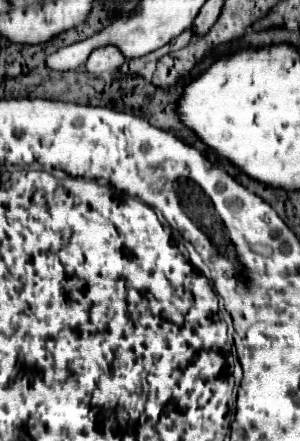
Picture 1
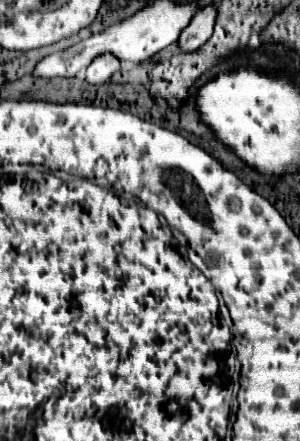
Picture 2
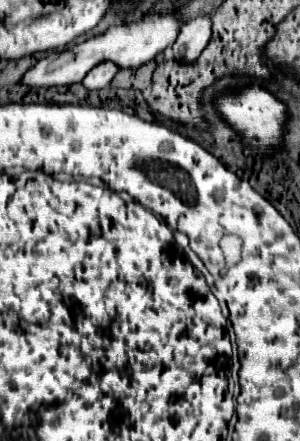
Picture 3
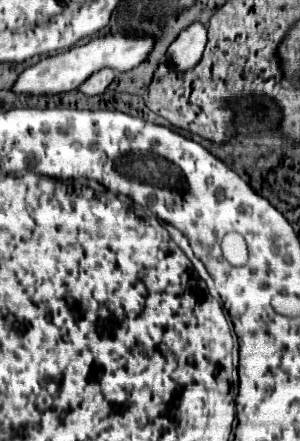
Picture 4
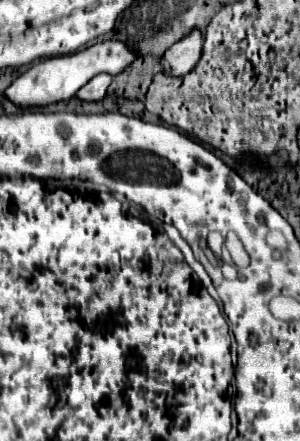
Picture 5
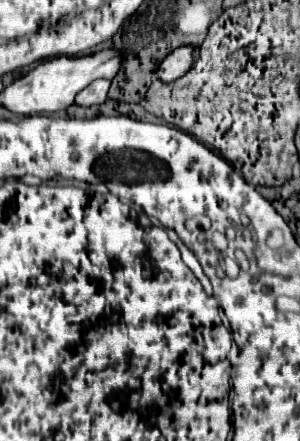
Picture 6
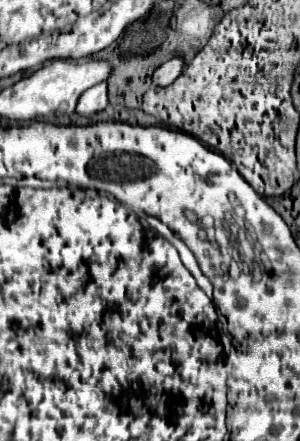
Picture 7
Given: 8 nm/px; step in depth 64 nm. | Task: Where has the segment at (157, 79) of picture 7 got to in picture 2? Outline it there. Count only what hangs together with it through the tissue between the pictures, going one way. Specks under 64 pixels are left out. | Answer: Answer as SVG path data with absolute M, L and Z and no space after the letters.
M208 4L204 8L200 8L196 12L196 16L192 18L192 22L180 34L180 40L178 40L180 50L190 50L192 52L198 46L202 46L212 36L214 20L216 20L216 4Z

